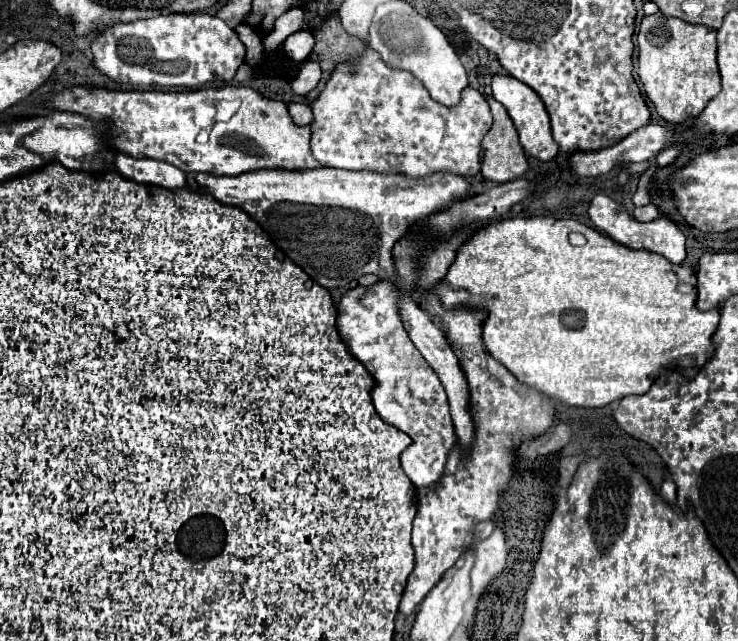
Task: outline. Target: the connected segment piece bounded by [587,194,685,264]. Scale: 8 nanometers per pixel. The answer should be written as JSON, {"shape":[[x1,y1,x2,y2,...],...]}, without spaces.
{"shape":[[597,194,591,200,587,212,589,212,589,218,593,220,593,224,601,232,605,232,611,240,615,240,627,248,633,248,633,250,647,250,647,252,651,250,655,254,665,256,671,264,683,264,683,260,685,260,685,234,667,216,659,216,653,222,639,222,625,210,623,204,615,202,607,194]]}

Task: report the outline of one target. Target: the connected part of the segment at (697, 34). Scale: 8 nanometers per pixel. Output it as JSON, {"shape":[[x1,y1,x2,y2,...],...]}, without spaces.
{"shape":[[657,12,641,20,637,42,639,80,663,120,681,124,687,118,697,116,707,102,719,94,721,76,717,70,717,42,713,28,667,18]]}

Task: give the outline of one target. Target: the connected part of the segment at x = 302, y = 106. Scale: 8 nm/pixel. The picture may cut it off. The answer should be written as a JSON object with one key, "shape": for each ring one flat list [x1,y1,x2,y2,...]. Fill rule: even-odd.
{"shape":[[291,102,287,105,288,112,291,116,291,120,297,124,297,126,305,126,311,124,311,108,309,105,303,102]]}

